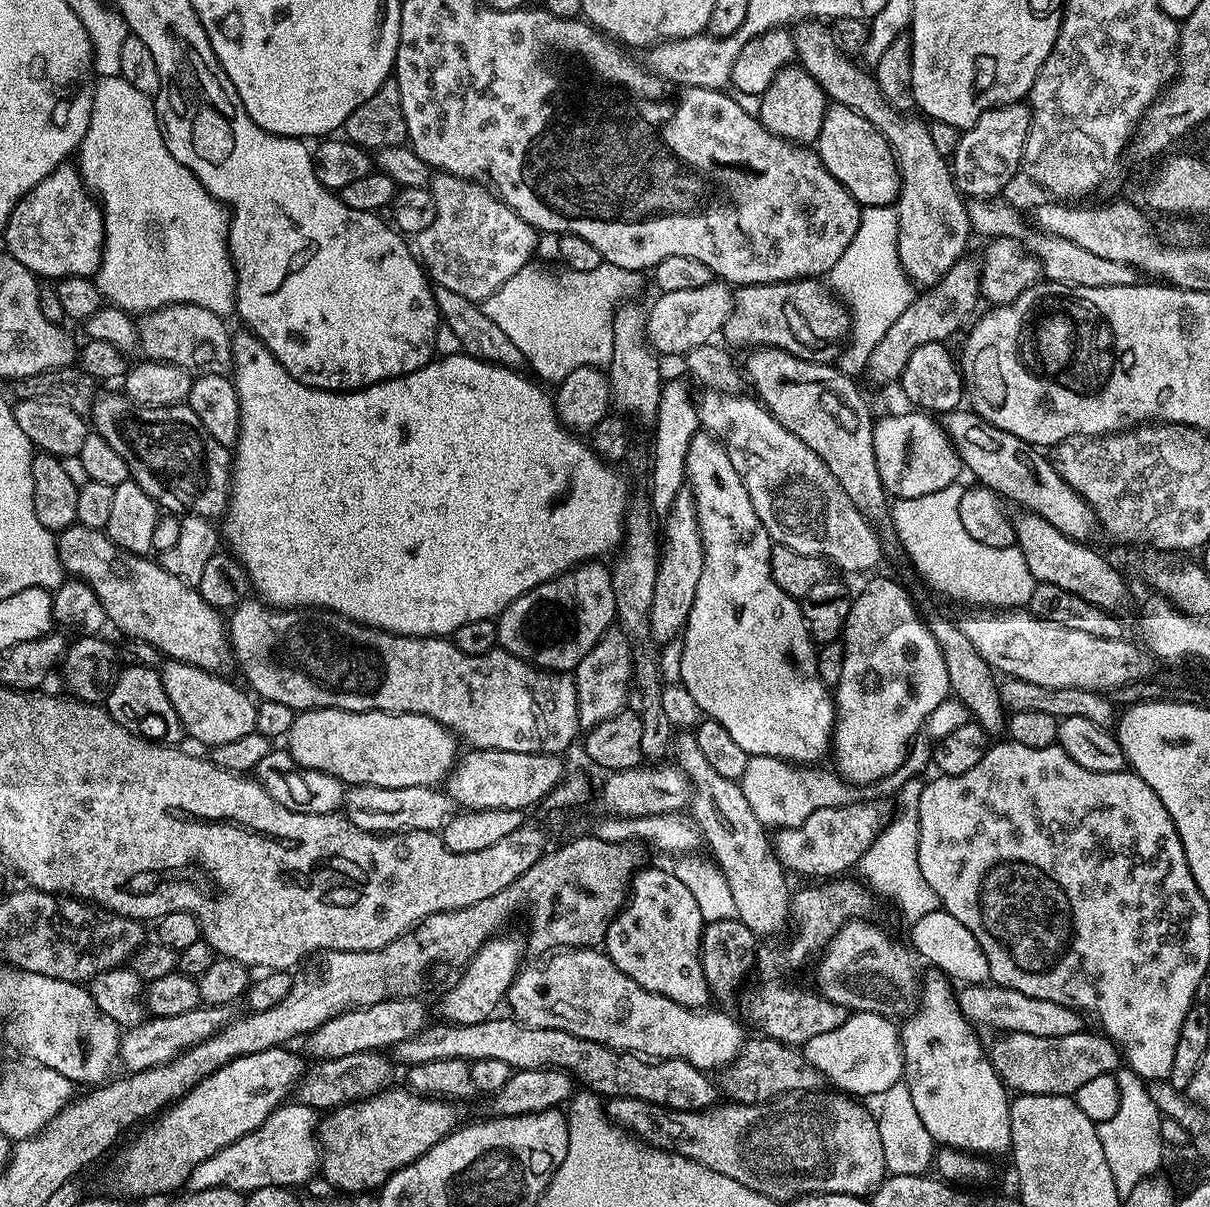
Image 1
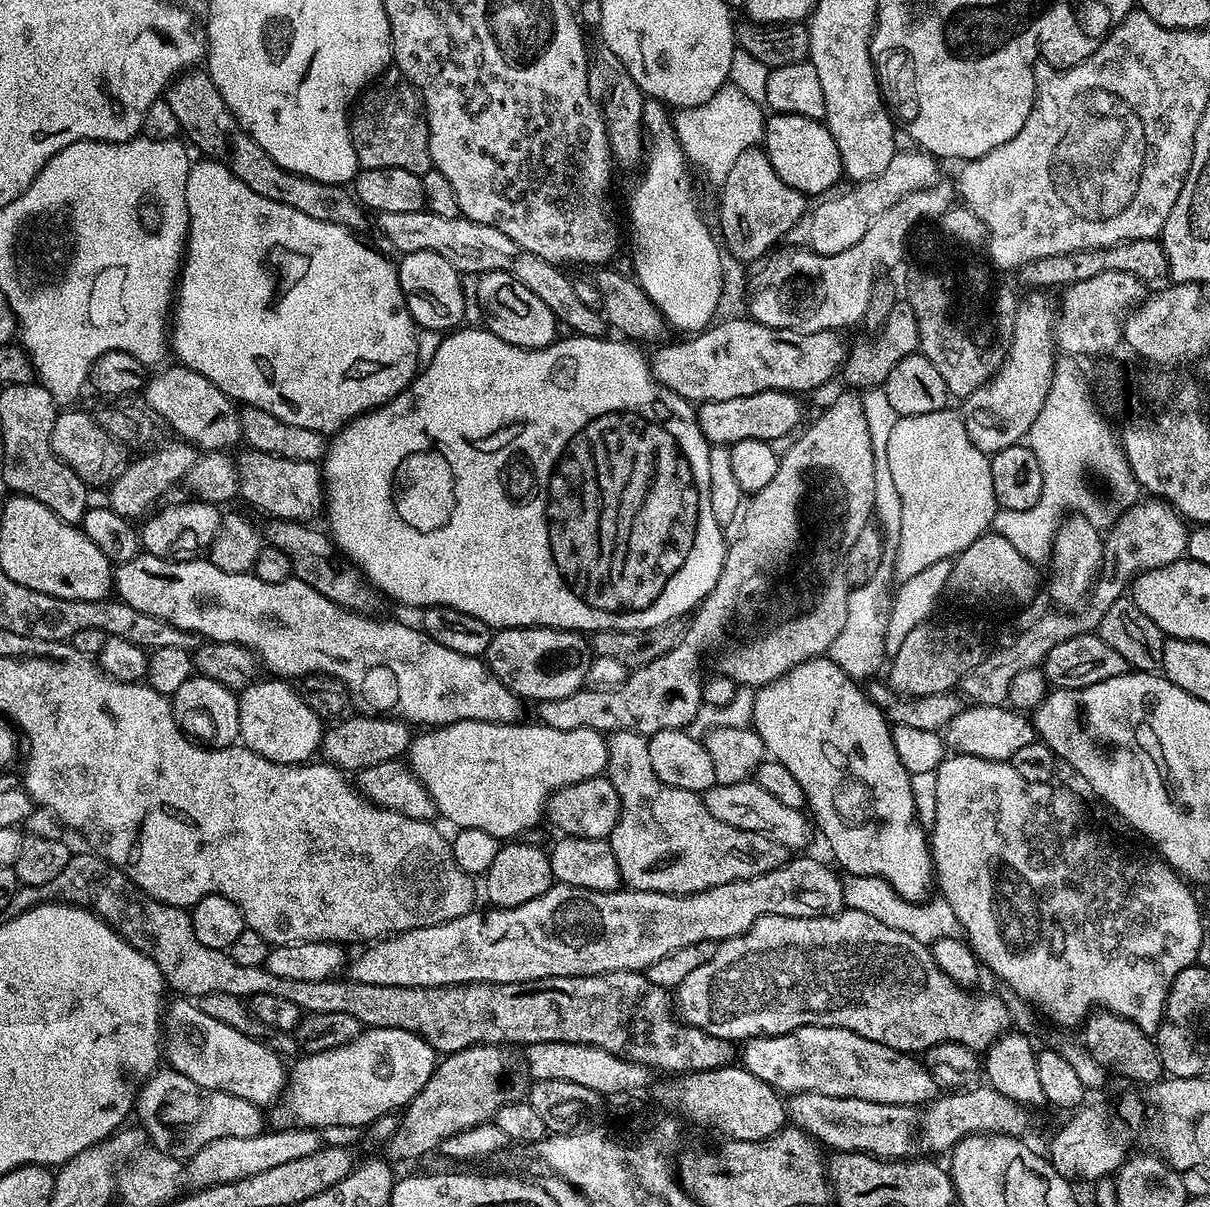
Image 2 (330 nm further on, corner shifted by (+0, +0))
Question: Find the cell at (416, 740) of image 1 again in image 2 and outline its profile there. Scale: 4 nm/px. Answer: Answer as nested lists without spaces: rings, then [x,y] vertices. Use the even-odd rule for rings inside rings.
[[[459,720],[453,724],[424,730],[413,735],[406,753],[407,767],[434,798],[436,811],[457,829],[486,830],[497,838],[516,838],[519,832],[535,826],[546,812],[548,797],[560,788],[599,776],[608,767],[608,744],[592,728],[554,730],[539,722],[491,724],[481,720]]]

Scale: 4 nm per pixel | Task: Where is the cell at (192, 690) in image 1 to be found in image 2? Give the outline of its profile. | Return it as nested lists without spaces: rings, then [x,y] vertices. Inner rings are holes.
[[[268,678],[261,684],[252,682],[239,693],[239,743],[276,764],[302,764],[320,752],[320,742],[326,731],[321,716],[291,688],[284,678]]]

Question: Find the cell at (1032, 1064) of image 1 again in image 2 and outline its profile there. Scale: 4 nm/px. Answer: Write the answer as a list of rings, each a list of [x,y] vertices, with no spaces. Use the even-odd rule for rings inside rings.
[[[807,1024],[779,1036],[754,1036],[750,1040],[743,1041],[742,1048],[744,1048],[742,1067],[750,1070],[750,1074],[762,1078],[762,1082],[766,1082],[781,1094],[817,1092],[831,1096],[853,1096],[862,1098],[866,1102],[879,1104],[911,1104],[913,1106],[927,1105],[938,1095],[938,1083],[935,1076],[924,1068],[923,1063],[915,1055],[895,1052],[893,1048],[887,1048],[884,1044],[868,1040],[865,1036],[860,1036],[845,1028]]]

